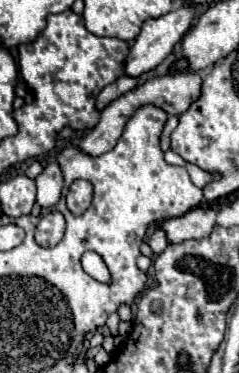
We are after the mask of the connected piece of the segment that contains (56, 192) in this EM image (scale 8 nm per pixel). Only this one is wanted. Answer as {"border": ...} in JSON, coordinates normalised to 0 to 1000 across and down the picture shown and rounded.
{"border":[[[238,434],[197,440],[188,456],[146,477],[155,488],[155,542],[172,558],[213,558],[247,542],[264,509],[264,466]]]}

